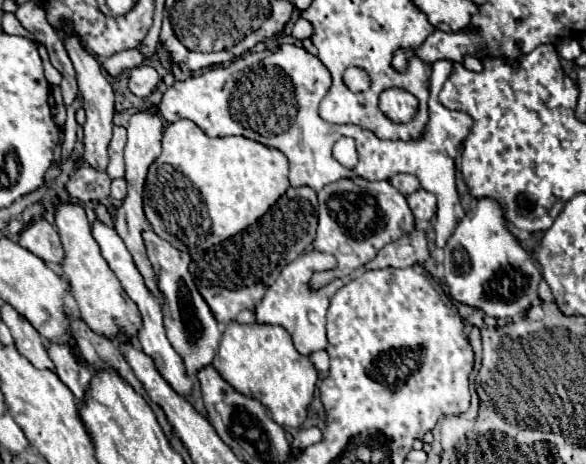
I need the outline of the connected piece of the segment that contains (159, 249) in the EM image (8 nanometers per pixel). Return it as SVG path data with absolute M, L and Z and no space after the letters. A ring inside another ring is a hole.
M145 231L143 239L145 239L145 247L147 247L147 257L157 273L159 289L165 297L165 305L161 305L161 309L163 309L163 317L165 317L167 337L169 337L173 349L183 357L187 373L195 375L201 367L213 363L213 357L215 357L215 351L219 347L222 336L219 333L219 325L193 283L193 277L189 273L189 261L191 261L189 253L175 249L167 241L159 239L153 231Z

